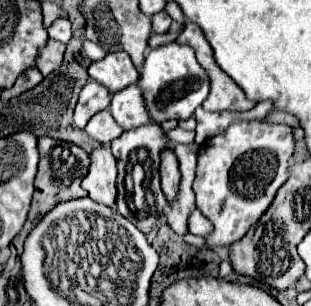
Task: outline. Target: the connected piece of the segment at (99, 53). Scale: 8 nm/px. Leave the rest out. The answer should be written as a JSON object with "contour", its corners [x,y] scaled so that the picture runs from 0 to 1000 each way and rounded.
{"contour":[[[270,131],[270,176],[289,190],[289,196],[322,196],[334,190],[347,170],[322,150],[322,144],[302,144],[289,131]]]}

